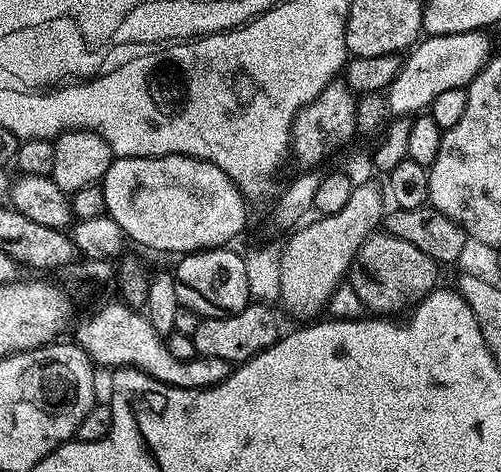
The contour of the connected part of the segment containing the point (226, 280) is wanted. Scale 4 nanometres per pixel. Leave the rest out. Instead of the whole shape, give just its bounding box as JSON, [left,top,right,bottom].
[172,248,251,318]

